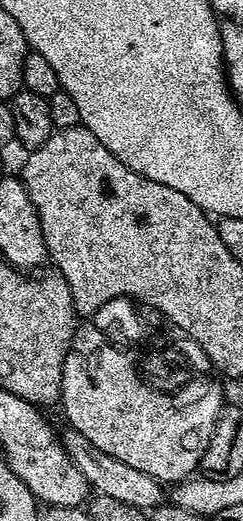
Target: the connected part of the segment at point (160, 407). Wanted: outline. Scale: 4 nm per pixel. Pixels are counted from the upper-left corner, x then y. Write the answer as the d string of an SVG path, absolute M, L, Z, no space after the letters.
M90 322L75 327L74 337L70 343L68 354L64 358L64 374L62 375L62 398L60 408L66 411L66 424L76 429L80 434L84 434L84 438L88 438L88 442L92 442L92 446L96 446L100 450L104 450L104 454L112 454L112 458L116 458L120 462L124 462L124 466L133 466L135 470L144 470L144 474L148 474L152 478L156 478L163 485L174 486L179 481L193 477L199 471L202 459L204 458L204 450L208 450L208 438L212 438L212 430L214 424L218 420L218 415L222 412L224 397L222 397L222 388L214 380L198 380L198 378L190 379L187 384L183 384L181 388L174 391L154 390L158 392L149 392L145 388L143 377L140 375L136 364L133 364L128 357L125 356L123 349L115 343L110 343L106 336L100 330L94 328Z

